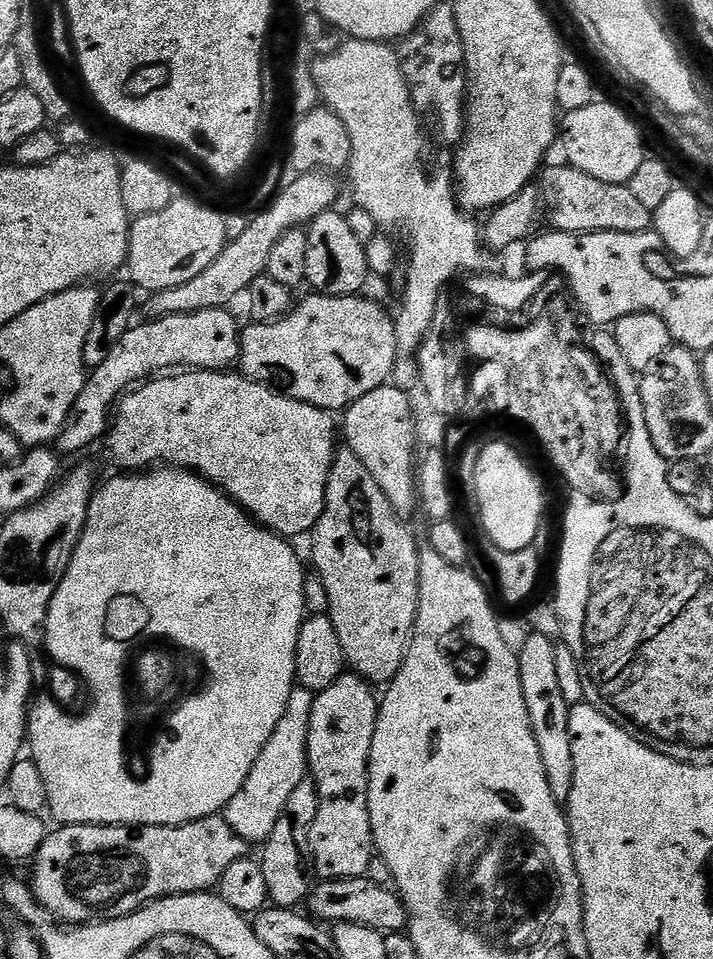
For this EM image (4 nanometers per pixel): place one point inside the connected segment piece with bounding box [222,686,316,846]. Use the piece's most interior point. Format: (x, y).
(253, 812)

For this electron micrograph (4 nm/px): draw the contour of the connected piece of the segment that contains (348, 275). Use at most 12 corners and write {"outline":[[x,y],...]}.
{"outline":[[347,215],[307,225],[307,283],[354,296],[370,280]]}

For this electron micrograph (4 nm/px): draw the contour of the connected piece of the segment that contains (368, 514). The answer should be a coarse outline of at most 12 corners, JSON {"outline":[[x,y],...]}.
{"outline":[[358,454],[332,460],[312,564],[347,665],[404,664],[418,540]]}

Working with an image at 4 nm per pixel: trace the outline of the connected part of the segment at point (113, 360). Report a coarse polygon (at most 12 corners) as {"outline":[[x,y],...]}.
{"outline":[[228,308],[133,323],[89,375],[59,451],[103,441],[118,401],[169,370],[228,370]]}

